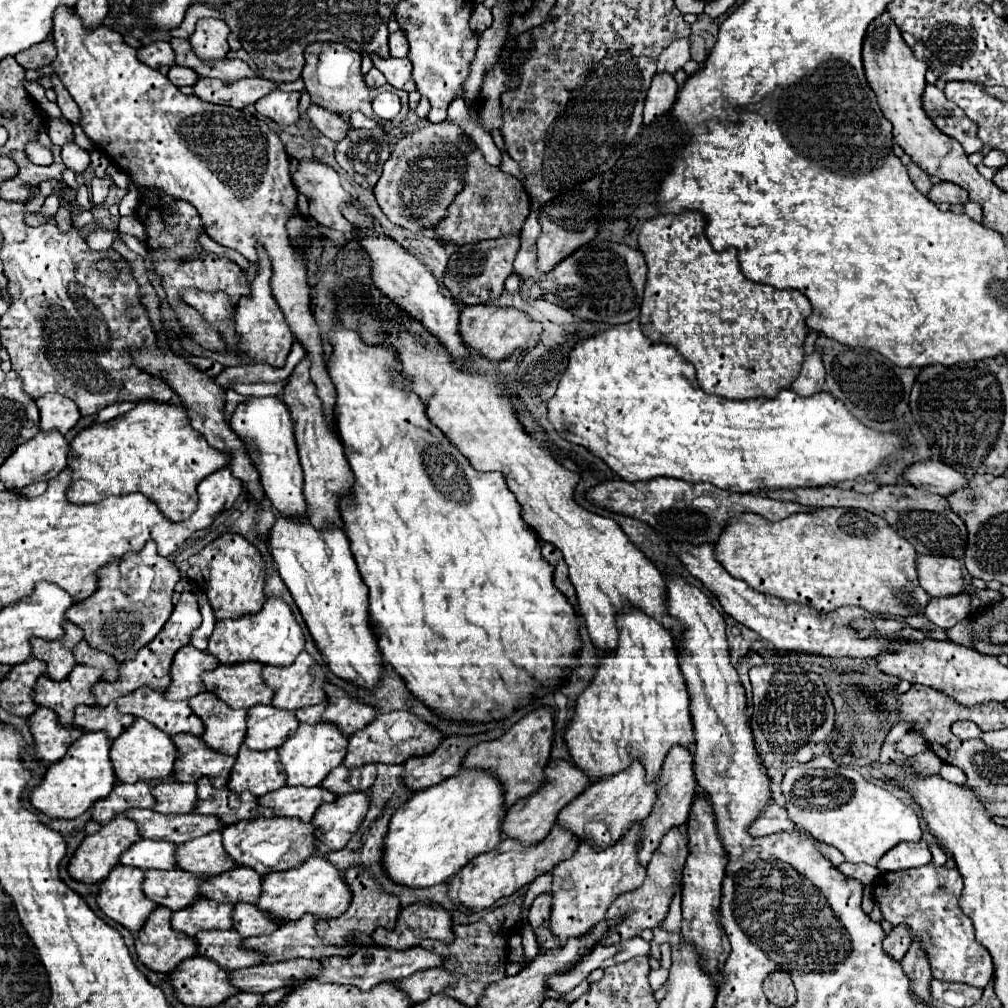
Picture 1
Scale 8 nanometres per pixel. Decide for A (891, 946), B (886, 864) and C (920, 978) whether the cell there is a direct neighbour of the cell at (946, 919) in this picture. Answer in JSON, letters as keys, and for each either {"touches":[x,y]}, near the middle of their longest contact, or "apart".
{"A":{"touches":[908,927]},"B":{"touches":[906,869]},"C":{"touches":[927,954]}}

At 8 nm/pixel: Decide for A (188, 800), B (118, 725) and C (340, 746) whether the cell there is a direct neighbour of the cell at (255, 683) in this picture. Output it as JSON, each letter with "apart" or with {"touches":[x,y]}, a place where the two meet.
{"A":"apart","B":"apart","C":"apart"}

